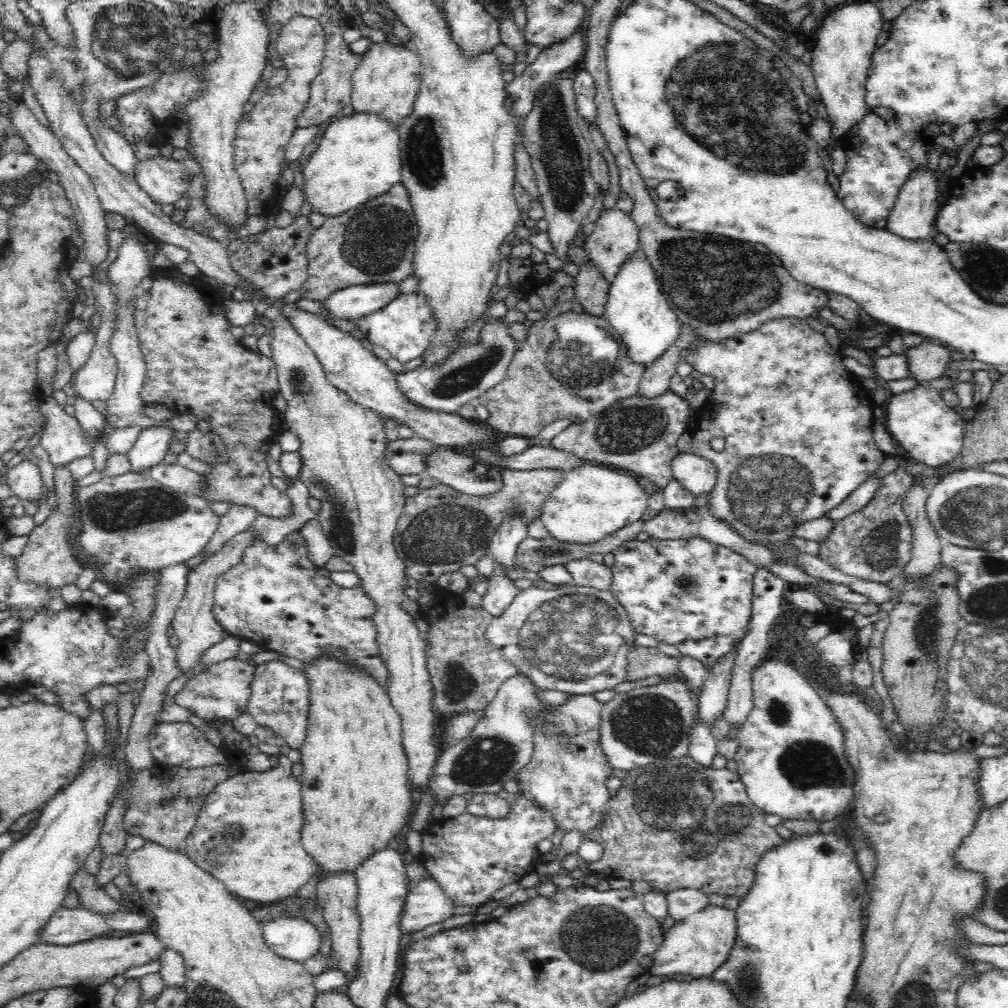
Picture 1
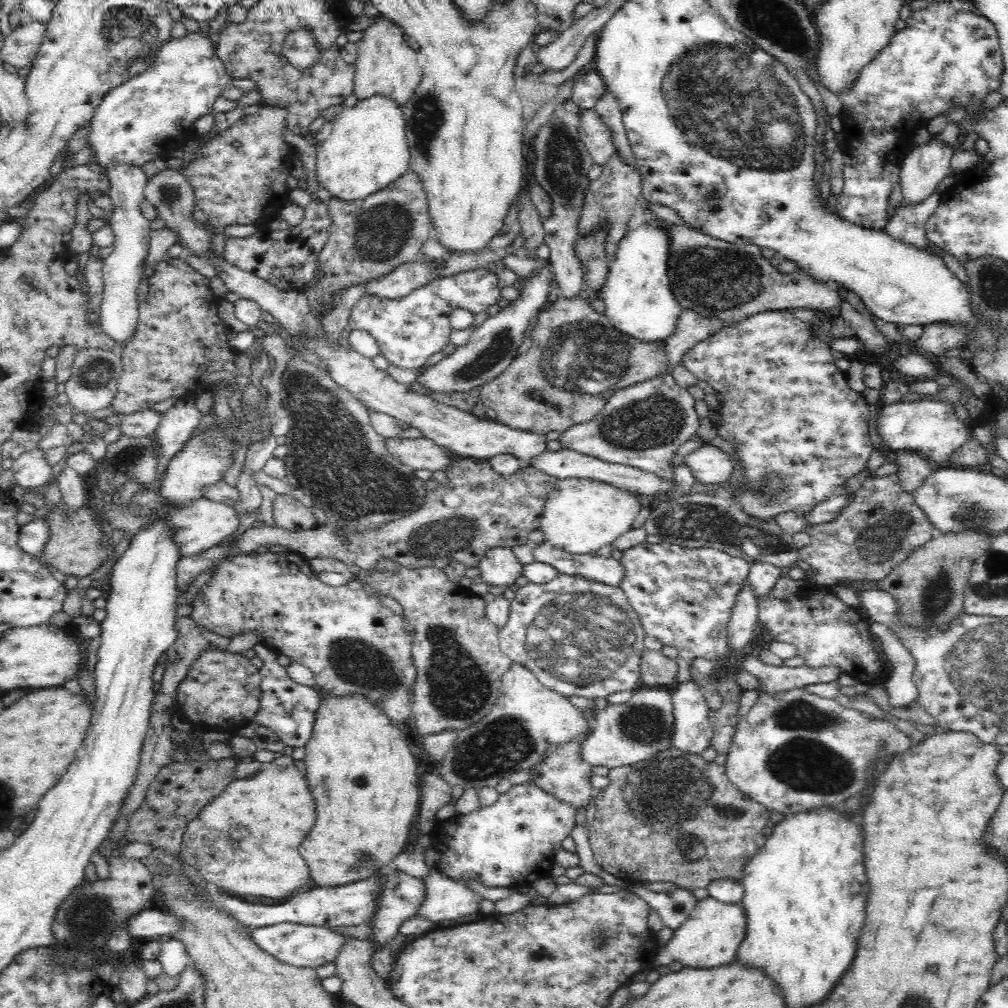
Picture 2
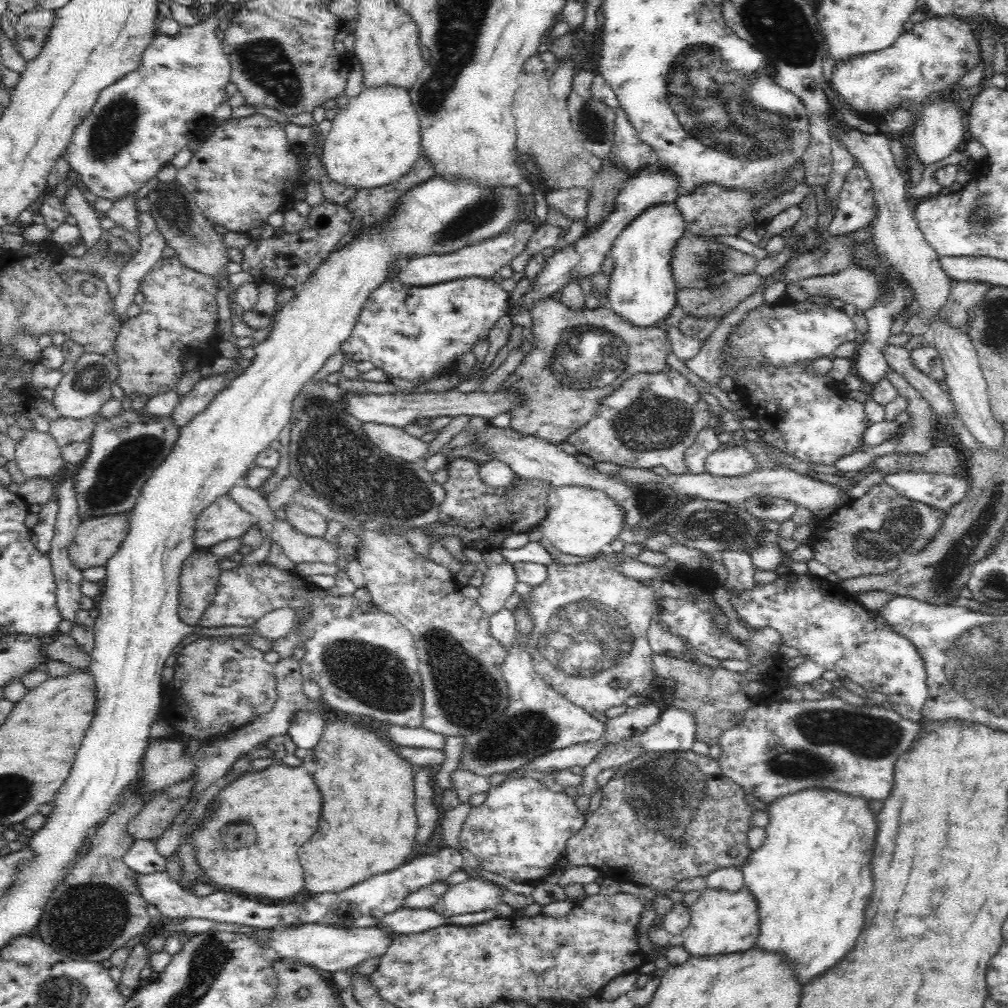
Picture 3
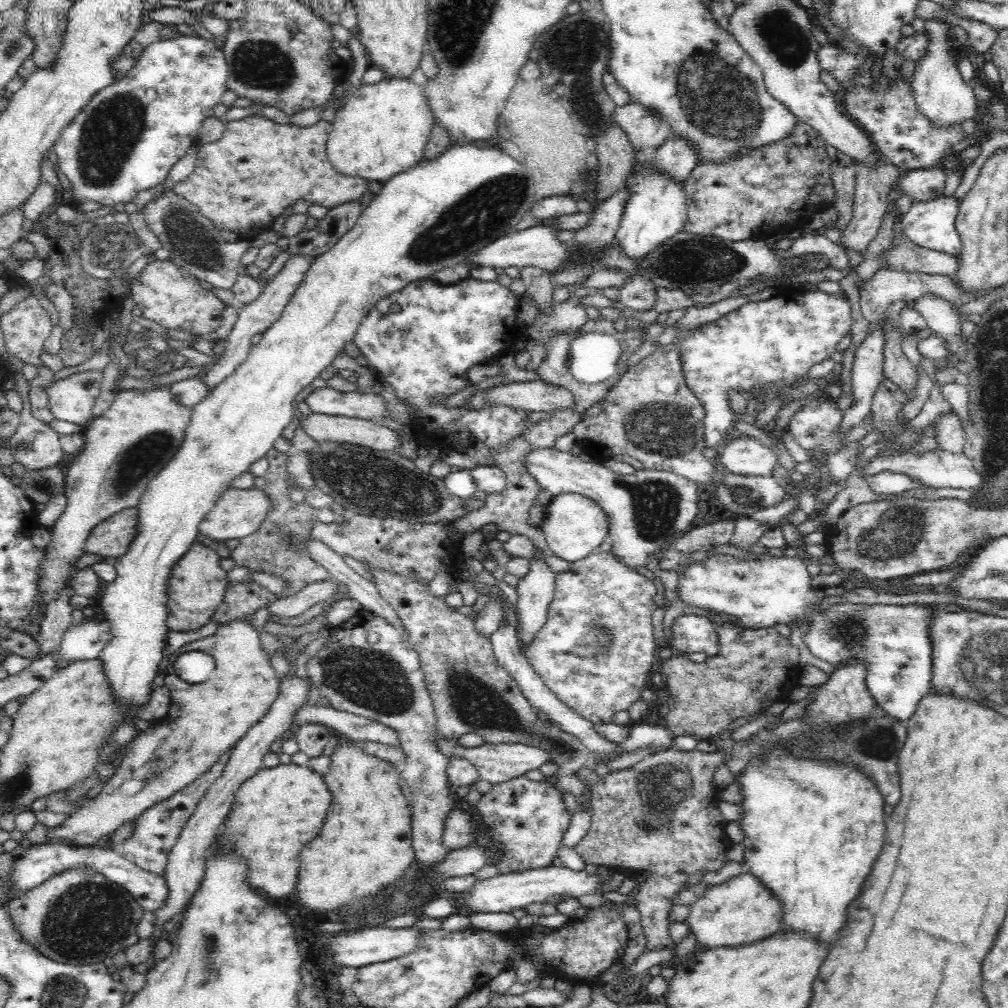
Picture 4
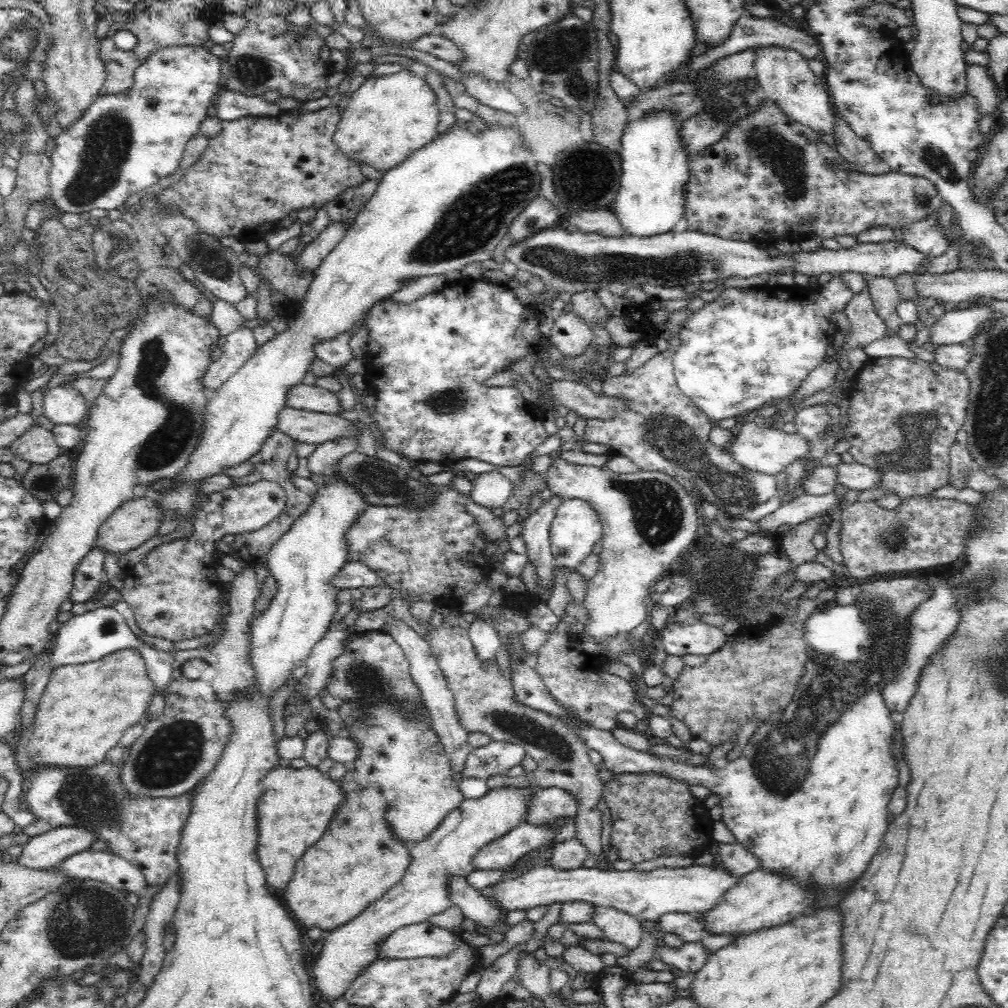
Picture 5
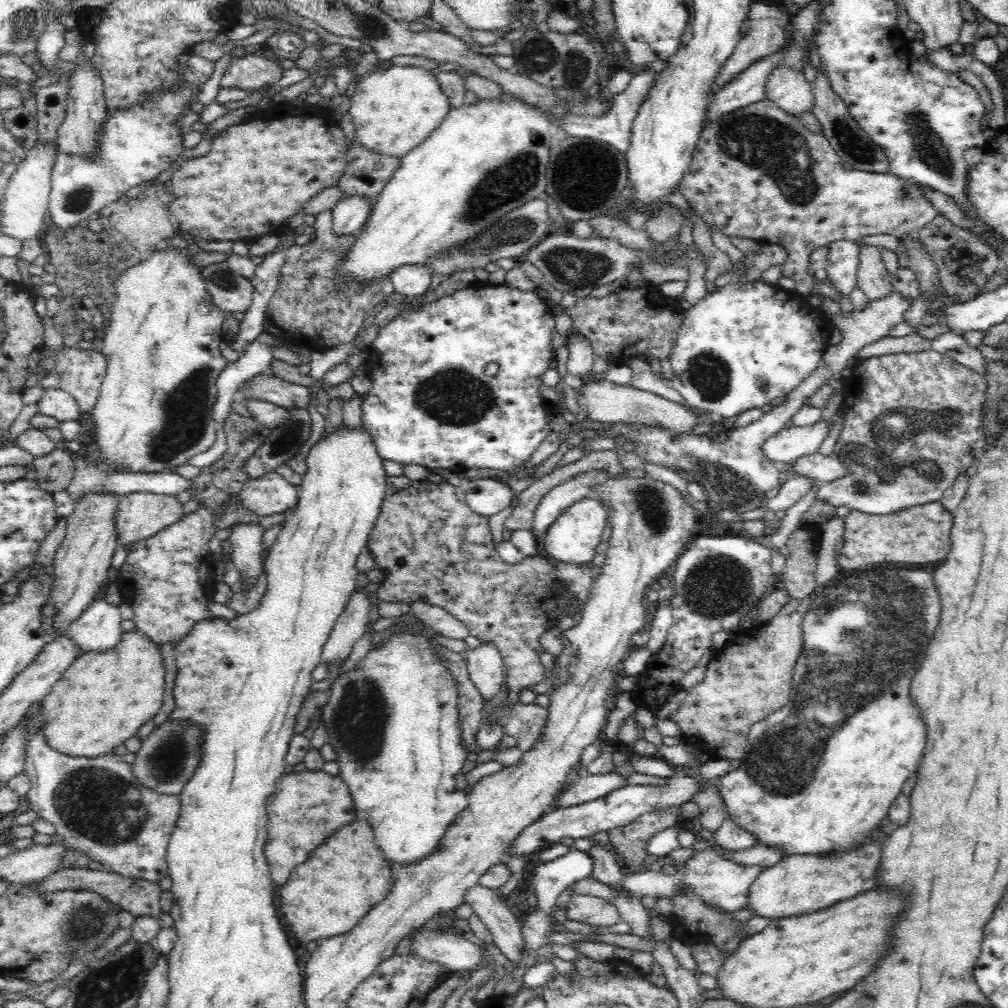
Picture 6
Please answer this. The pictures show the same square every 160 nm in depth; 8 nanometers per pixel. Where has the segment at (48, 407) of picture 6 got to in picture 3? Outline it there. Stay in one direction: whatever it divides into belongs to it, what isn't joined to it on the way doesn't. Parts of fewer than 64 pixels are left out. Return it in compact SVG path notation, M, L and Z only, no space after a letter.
M84 353L74 369L63 374L60 384L53 389L52 405L61 418L84 420L88 416L96 415L111 397L111 385L119 375L118 367L104 355Z

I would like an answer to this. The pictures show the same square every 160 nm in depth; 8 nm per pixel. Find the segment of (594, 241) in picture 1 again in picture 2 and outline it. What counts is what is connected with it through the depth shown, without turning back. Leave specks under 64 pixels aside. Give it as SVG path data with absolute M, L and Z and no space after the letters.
M614 152L604 164L603 170L599 178L591 181L588 189L585 191L584 200L582 200L582 210L578 216L579 234L588 234L590 230L594 230L596 224L600 224L606 218L611 222L610 230L606 235L605 255L609 262L614 260L616 246L618 240L624 236L628 227L628 220L632 218L637 199L642 195L642 177L637 163L634 166L626 164L626 161L617 153Z

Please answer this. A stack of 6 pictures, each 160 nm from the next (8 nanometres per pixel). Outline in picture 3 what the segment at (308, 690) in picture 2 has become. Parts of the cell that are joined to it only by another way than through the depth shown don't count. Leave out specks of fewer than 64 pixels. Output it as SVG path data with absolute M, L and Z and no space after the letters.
M320 713L298 715L289 728L289 734L298 748L312 750L322 736L326 716Z

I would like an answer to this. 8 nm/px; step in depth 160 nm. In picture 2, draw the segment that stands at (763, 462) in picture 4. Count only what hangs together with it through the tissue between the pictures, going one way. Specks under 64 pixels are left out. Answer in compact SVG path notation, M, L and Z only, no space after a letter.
M705 444L688 454L686 463L694 471L695 480L704 484L725 482L734 472L734 462L729 455L710 444Z

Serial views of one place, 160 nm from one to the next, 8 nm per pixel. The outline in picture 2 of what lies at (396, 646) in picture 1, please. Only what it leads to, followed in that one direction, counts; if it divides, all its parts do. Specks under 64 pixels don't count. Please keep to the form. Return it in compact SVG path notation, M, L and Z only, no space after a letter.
M312 359L294 361L283 373L280 381L281 406L290 414L292 428L285 435L287 454L286 481L304 492L316 506L324 511L328 526L338 535L352 535L363 529L374 529L382 524L400 520L416 512L430 490L413 469L401 464L386 449L386 443L369 422L368 410L352 393L332 380L326 368Z

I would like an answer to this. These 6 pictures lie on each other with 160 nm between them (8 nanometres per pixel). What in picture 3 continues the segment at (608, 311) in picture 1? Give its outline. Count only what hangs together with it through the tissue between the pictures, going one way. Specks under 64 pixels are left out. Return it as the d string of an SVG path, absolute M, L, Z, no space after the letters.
M662 202L646 208L640 212L620 234L614 239L610 256L615 260L614 270L609 276L609 287L607 290L609 302L606 305L624 320L628 320L636 326L646 328L646 326L657 326L658 321L667 318L671 308L676 306L676 286L672 281L672 271L670 271L670 258L672 258L672 248L676 246L680 236L686 231L686 221L682 213L674 202Z

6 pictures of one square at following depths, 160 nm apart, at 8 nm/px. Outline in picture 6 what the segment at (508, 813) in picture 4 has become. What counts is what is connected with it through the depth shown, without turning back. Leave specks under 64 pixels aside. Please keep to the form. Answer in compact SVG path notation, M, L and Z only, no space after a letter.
M613 770L606 774L587 774L576 780L567 790L558 793L555 801L559 808L584 804L625 787L628 785L627 779L628 777Z

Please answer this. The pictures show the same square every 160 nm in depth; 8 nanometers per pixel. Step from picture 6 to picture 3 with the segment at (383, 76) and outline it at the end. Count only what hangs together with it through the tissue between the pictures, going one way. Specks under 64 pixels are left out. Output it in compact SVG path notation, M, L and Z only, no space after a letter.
M386 84L363 88L354 97L349 97L346 108L331 120L329 131L322 145L323 165L332 180L340 185L356 189L382 187L402 178L421 155L421 124L414 108L409 90Z

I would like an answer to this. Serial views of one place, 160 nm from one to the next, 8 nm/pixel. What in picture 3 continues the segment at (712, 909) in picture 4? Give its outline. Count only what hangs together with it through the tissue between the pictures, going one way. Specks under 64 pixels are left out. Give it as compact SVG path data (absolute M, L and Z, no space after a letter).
M746 884L738 892L707 887L689 908L688 927L682 932L682 947L691 956L714 956L744 952L753 948L760 938L758 903Z

